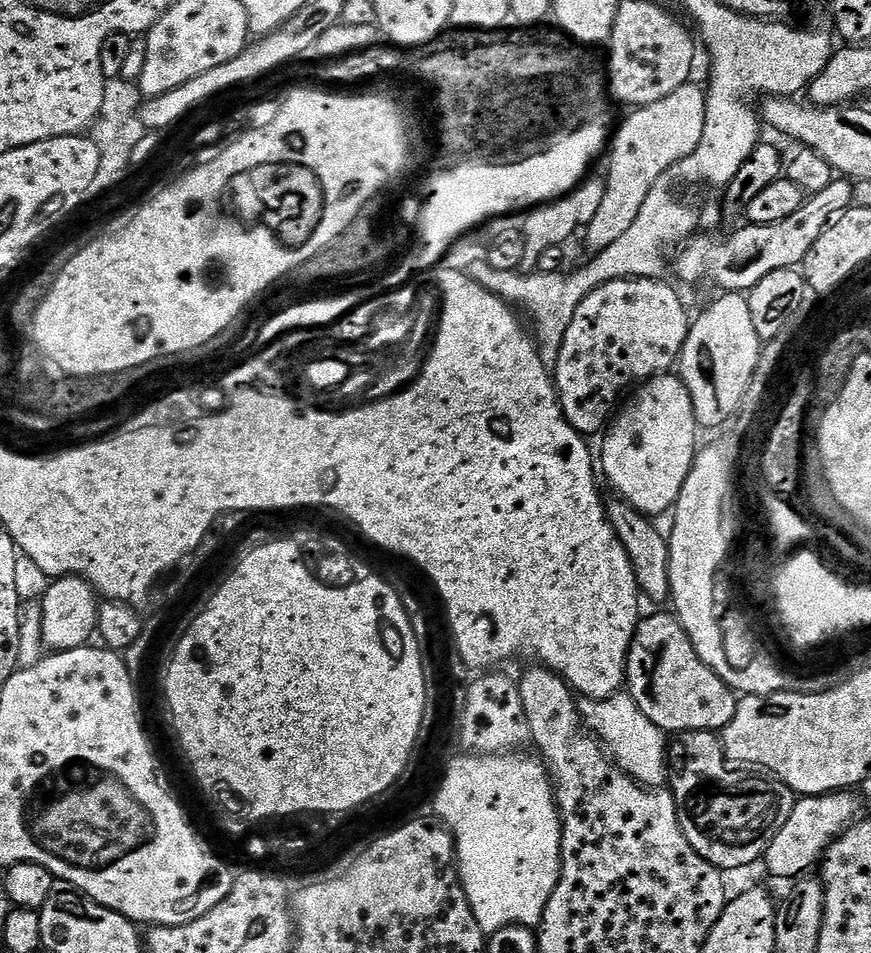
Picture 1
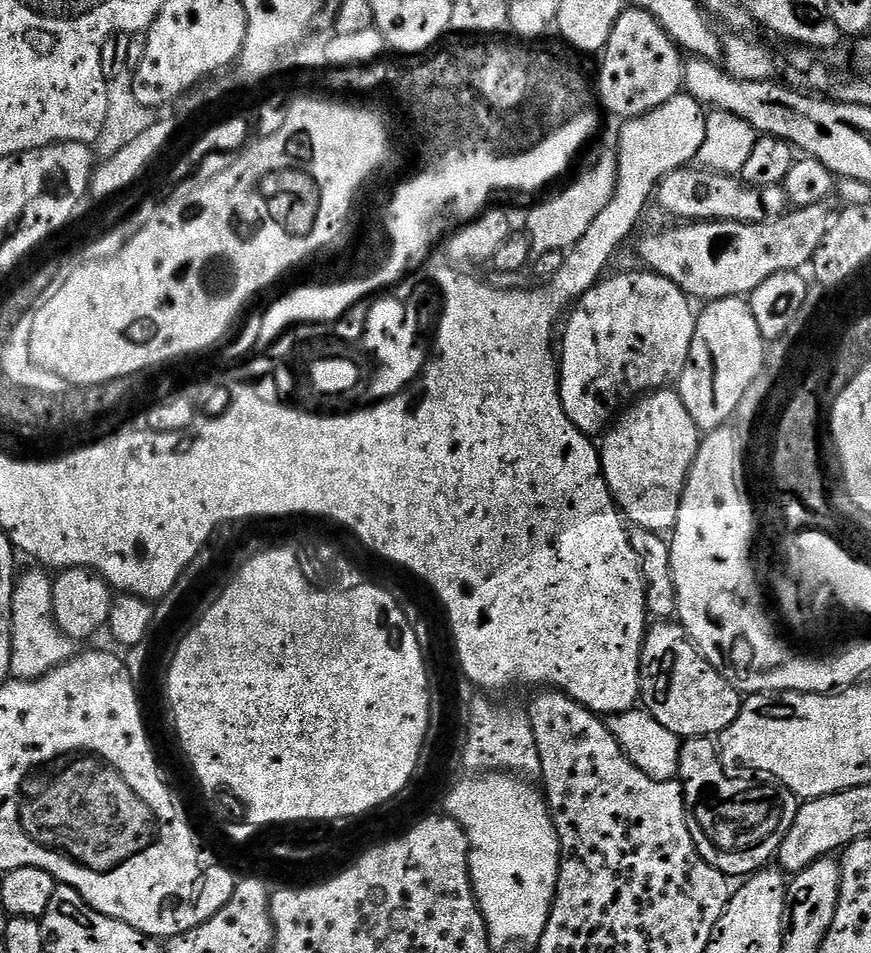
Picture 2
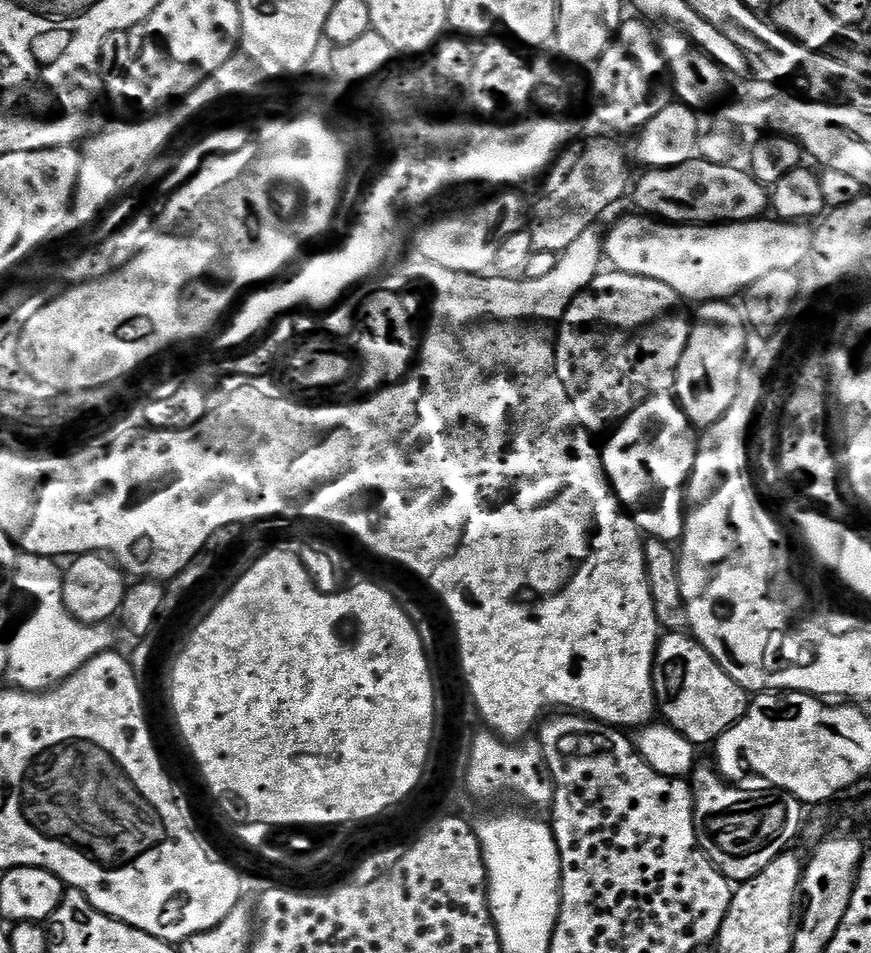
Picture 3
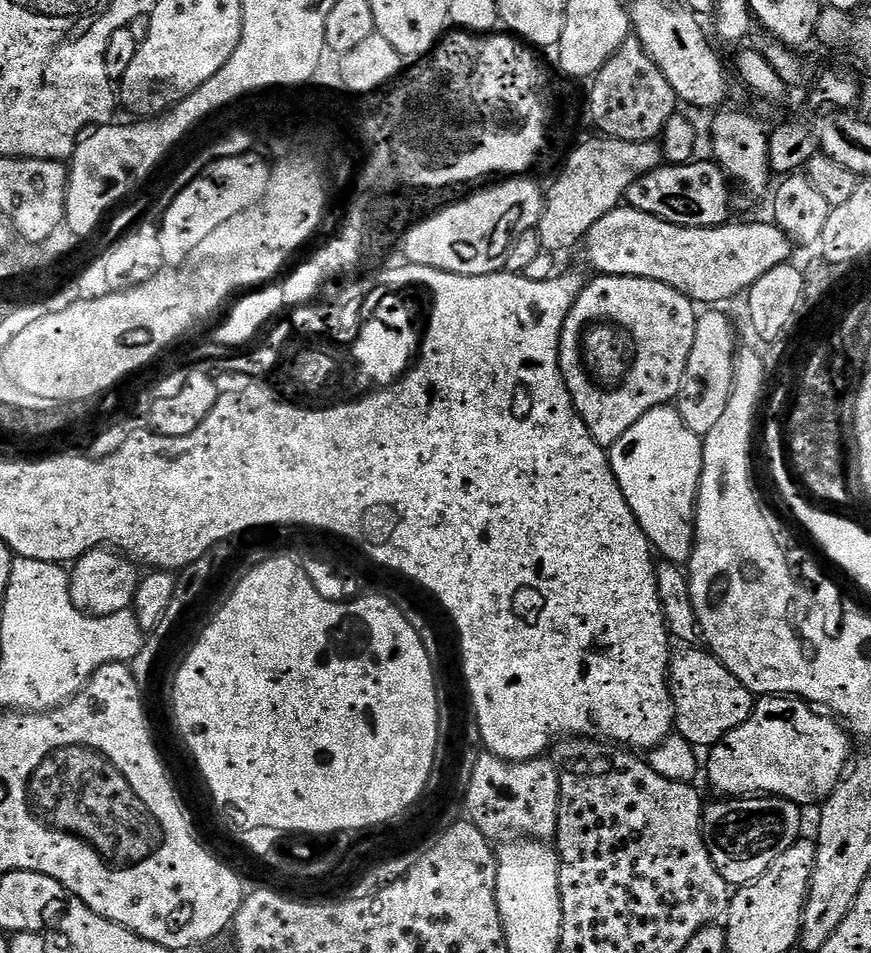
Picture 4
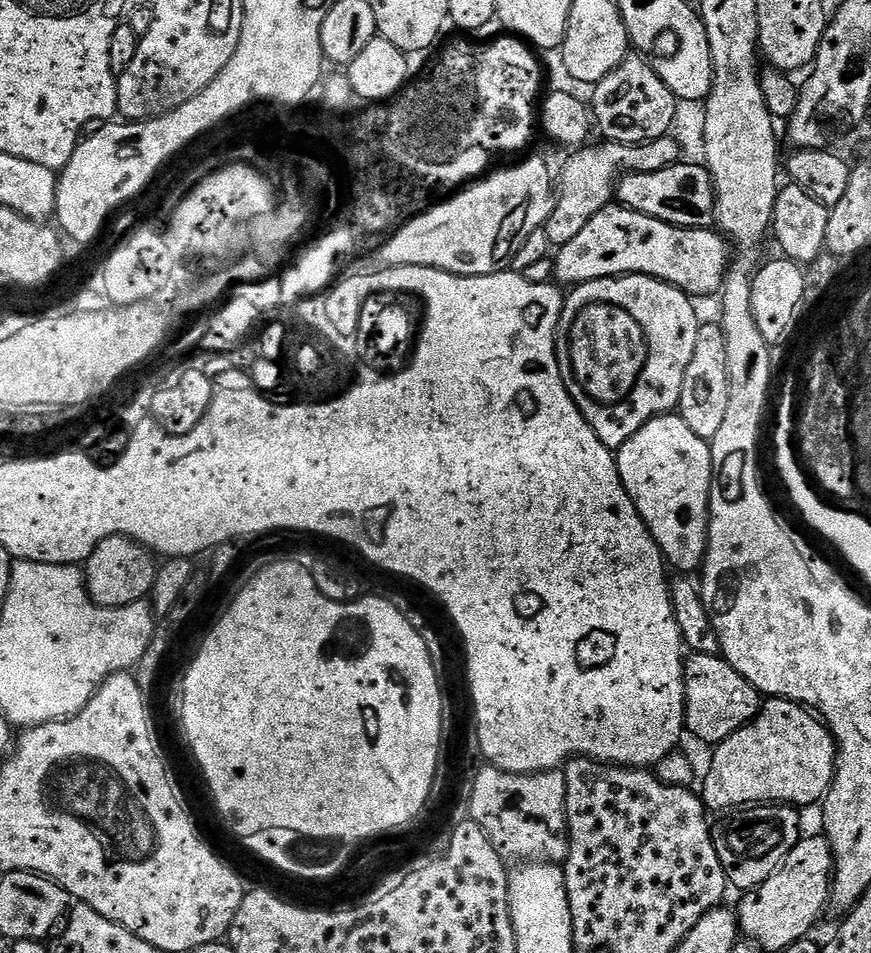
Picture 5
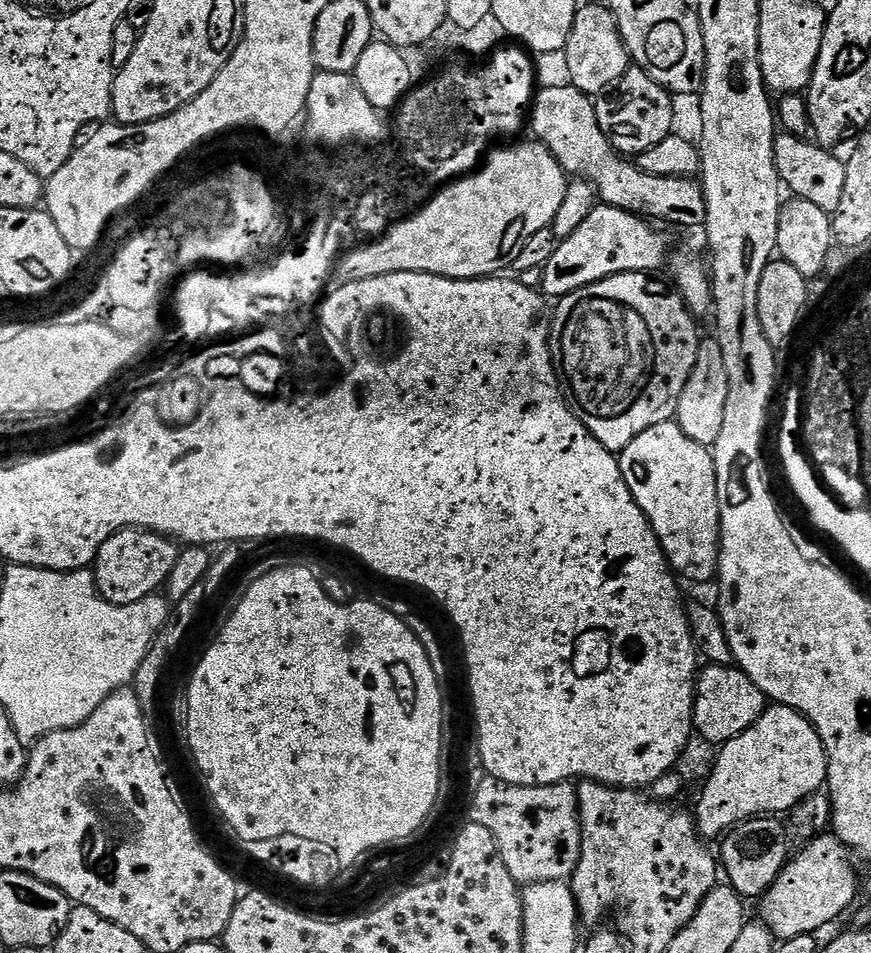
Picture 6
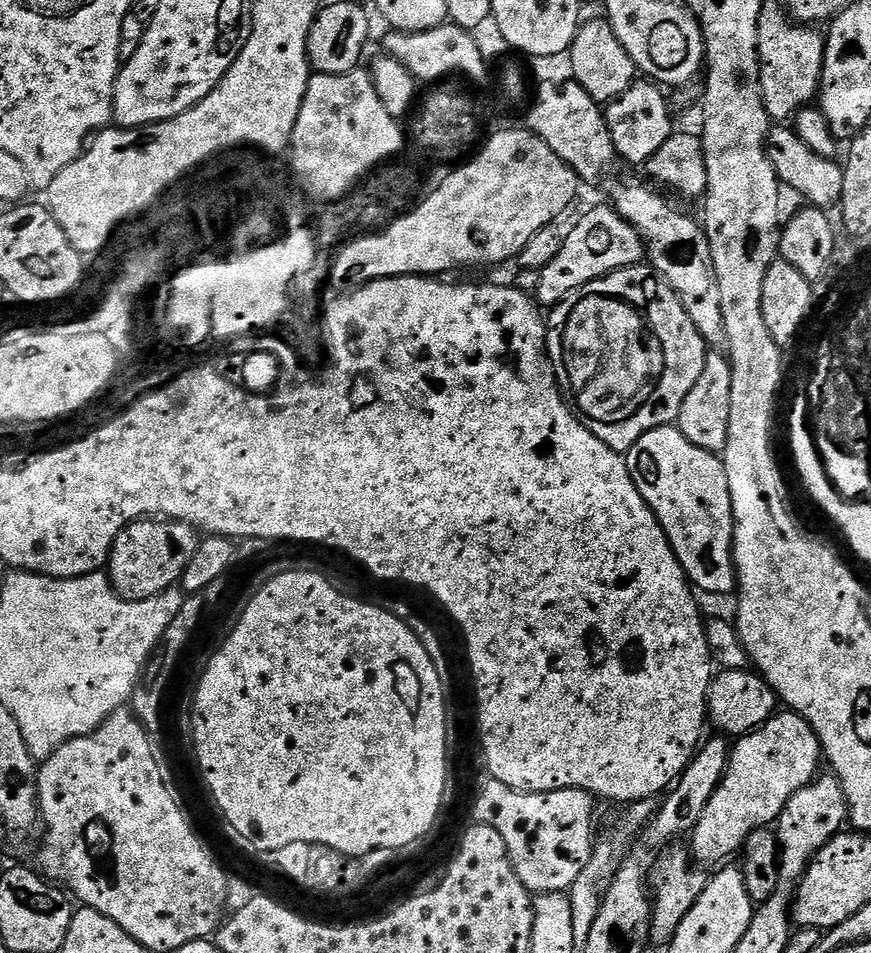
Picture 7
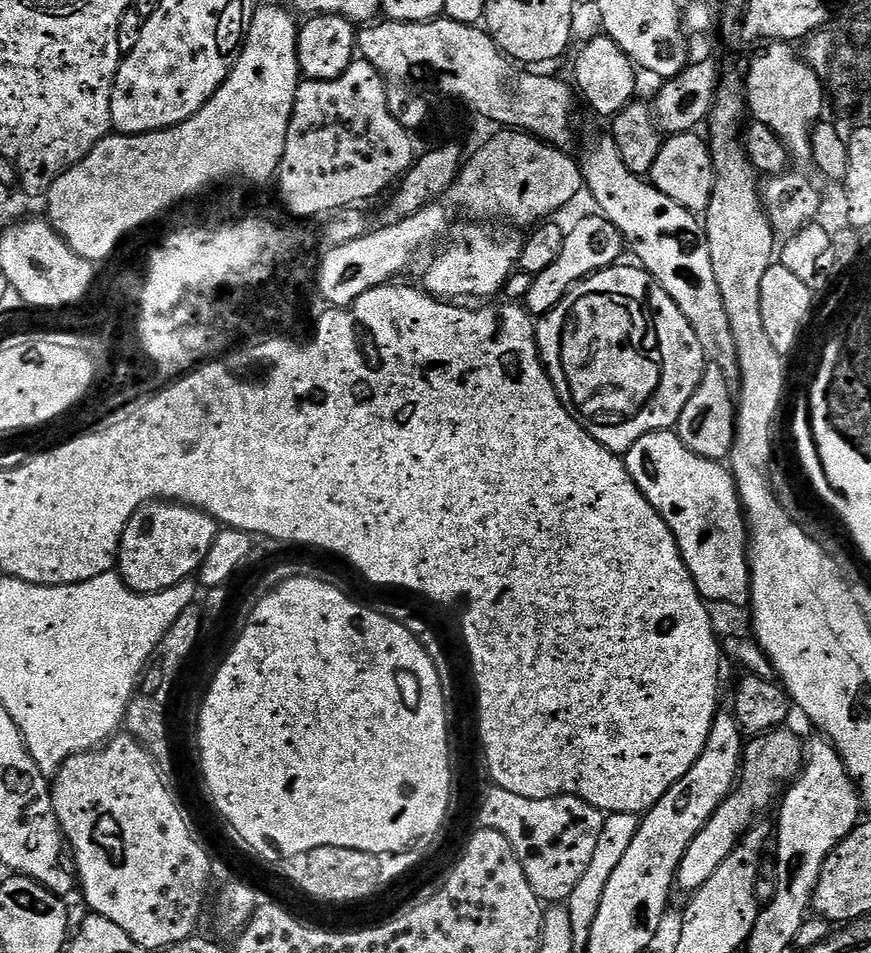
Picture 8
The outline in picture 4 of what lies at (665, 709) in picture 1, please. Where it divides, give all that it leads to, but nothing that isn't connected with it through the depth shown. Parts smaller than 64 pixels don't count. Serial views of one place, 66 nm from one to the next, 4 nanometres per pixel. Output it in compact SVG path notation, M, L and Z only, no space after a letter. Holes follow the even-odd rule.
M688 646L668 661L668 689L676 715L675 731L697 750L711 749L730 730L742 726L752 713L754 694L707 650Z

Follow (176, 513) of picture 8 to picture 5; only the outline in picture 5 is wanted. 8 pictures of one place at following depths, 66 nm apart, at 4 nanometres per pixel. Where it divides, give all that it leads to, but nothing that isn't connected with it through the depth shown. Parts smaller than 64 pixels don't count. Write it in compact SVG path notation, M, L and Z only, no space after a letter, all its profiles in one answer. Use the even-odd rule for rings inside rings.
M111 536L98 542L98 546L83 565L84 585L88 588L88 596L98 606L130 606L141 603L149 595L155 582L157 567L157 557L147 548L128 536Z

